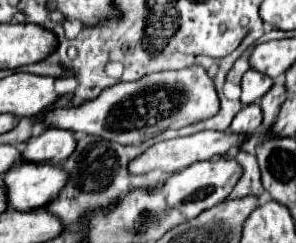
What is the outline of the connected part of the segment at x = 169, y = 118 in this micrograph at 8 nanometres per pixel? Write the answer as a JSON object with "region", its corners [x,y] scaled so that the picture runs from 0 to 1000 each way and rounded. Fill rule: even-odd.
{"region":[[[672,267],[618,276],[598,292],[537,292],[490,309],[443,342],[395,342],[355,366],[328,407],[274,440],[179,449],[159,465],[152,506],[233,539],[280,539],[348,564],[409,597],[470,597],[510,564],[544,556],[557,531],[611,531],[693,498],[740,457],[740,391],[720,325]]]}

